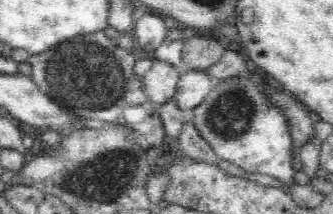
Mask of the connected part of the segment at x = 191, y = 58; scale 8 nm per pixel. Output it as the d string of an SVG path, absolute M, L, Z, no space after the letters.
M201 36L184 38L182 59L187 66L195 70L206 70L212 64L219 62L227 46Z

